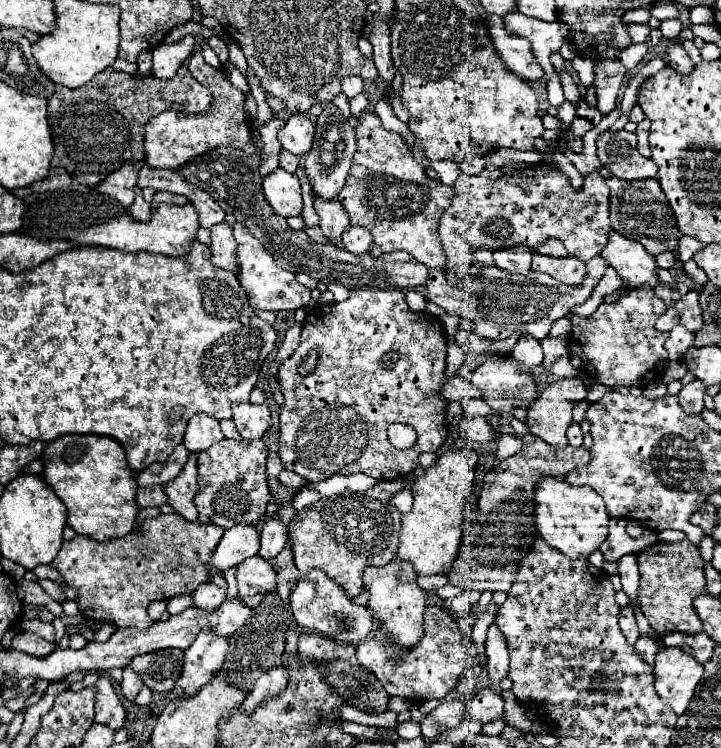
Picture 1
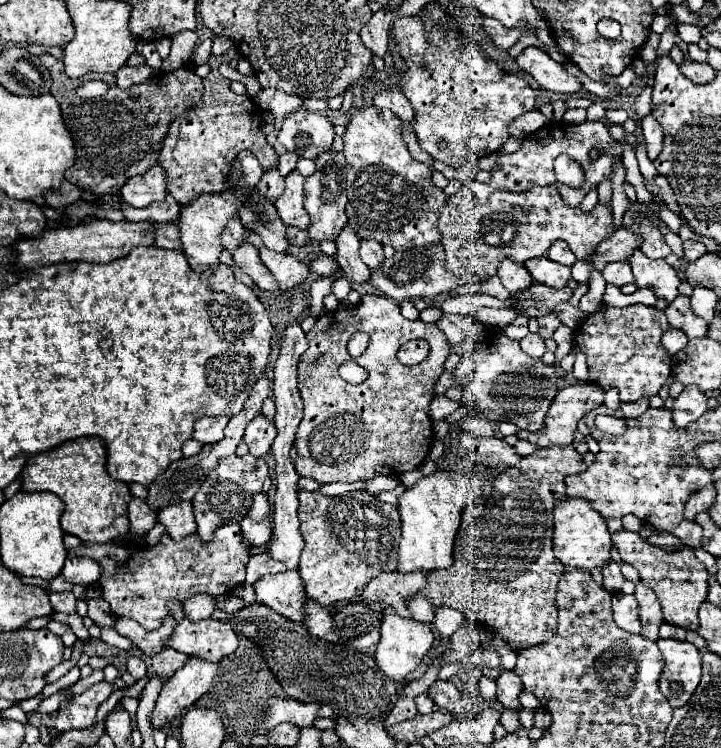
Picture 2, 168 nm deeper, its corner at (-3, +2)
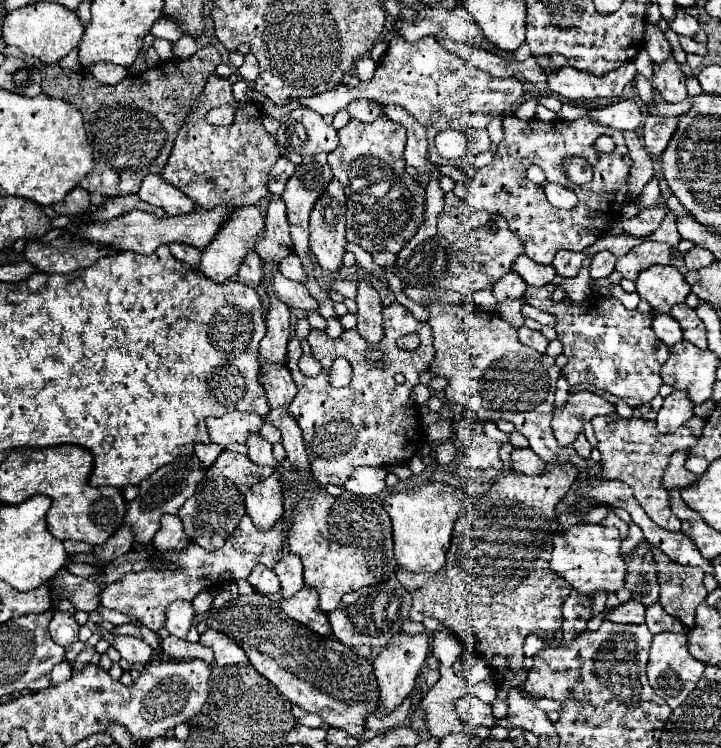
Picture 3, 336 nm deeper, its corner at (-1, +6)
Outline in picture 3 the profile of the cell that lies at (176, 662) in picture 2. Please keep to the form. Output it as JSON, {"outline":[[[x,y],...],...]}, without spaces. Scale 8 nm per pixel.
{"outline":[[[164,636],[162,638],[162,650],[168,658],[172,660],[206,660],[206,664],[214,662],[214,652],[212,648],[206,648],[204,644],[196,642],[188,642],[188,640],[180,640],[176,636]]]}

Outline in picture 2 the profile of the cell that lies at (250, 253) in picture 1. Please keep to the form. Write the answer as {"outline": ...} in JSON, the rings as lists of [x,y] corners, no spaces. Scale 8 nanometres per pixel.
{"outline":[[[268,248],[258,250],[262,264],[272,272],[278,282],[278,294],[290,294],[296,286],[300,286],[308,278],[308,268],[302,266],[296,258],[278,254]]]}

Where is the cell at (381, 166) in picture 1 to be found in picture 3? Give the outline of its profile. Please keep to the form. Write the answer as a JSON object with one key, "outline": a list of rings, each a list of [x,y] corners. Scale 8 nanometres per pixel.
{"outline":[[[380,116],[364,124],[350,120],[338,130],[340,144],[328,154],[328,164],[334,178],[346,192],[346,238],[366,252],[392,252],[398,254],[404,244],[414,238],[418,226],[424,222],[424,188],[406,174],[404,146],[406,132],[400,124]]]}

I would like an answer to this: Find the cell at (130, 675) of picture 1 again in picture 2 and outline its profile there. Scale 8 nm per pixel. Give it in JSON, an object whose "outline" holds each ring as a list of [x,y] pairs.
{"outline":[[[130,656],[126,662],[126,670],[132,674],[134,680],[142,680],[146,676],[146,664],[140,656]]]}

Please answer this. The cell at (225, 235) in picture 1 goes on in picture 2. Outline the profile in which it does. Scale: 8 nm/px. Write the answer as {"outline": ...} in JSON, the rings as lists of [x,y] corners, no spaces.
{"outline":[[[242,242],[238,248],[232,250],[232,258],[238,264],[238,268],[244,274],[248,274],[262,290],[266,290],[266,292],[274,292],[276,290],[276,280],[268,272],[268,268],[260,262],[256,246],[252,246],[250,242]]]}

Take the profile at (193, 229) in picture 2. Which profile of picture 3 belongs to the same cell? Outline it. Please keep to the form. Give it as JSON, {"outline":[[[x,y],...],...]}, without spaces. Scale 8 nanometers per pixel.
{"outline":[[[242,206],[230,216],[230,220],[220,228],[214,242],[202,250],[202,272],[214,282],[234,280],[246,254],[254,250],[254,244],[264,236],[264,218],[256,206]]]}

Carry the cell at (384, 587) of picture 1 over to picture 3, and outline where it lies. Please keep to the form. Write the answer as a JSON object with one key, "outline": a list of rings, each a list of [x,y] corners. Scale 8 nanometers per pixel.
{"outline":[[[404,632],[400,636],[394,636],[394,642],[390,644],[390,648],[386,646],[376,656],[376,660],[372,662],[372,668],[374,668],[374,674],[376,674],[378,688],[380,688],[380,694],[378,694],[378,700],[376,700],[376,708],[374,708],[374,714],[378,718],[388,716],[396,706],[400,706],[404,702],[404,698],[408,698],[412,694],[418,670],[424,664],[426,656],[428,656],[428,634],[408,636]]]}

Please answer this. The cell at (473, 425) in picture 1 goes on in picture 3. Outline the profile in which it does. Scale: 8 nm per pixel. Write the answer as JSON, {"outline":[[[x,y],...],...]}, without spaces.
{"outline":[[[514,448],[511,453],[511,464],[515,471],[524,474],[542,474],[546,470],[546,464],[542,458],[530,448]]]}

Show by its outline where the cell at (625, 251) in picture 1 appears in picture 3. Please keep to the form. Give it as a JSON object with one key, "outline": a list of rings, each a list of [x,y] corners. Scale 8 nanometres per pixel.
{"outline":[[[650,266],[640,272],[636,280],[636,292],[646,300],[656,312],[670,312],[672,306],[686,300],[692,292],[682,272],[674,266]]]}

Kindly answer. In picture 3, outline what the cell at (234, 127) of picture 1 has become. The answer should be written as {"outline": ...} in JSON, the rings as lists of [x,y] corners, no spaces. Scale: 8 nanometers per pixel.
{"outline":[[[216,74],[210,76],[204,92],[196,98],[196,104],[192,106],[192,112],[186,118],[186,124],[180,128],[172,154],[168,158],[168,164],[162,170],[162,178],[176,186],[178,190],[182,190],[186,196],[190,196],[200,208],[216,208],[216,206],[248,206],[248,204],[256,204],[260,200],[264,200],[268,196],[268,188],[266,188],[266,180],[268,180],[268,172],[274,166],[274,162],[280,158],[278,152],[278,144],[274,140],[272,134],[266,132],[266,128],[262,126],[262,112],[256,104],[248,102],[244,106],[238,108],[236,120],[232,126],[212,126],[206,122],[206,114],[222,104],[232,102],[232,84],[224,78],[218,78]]]}

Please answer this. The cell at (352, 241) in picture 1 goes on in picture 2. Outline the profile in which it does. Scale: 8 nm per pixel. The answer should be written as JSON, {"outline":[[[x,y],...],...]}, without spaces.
{"outline":[[[360,240],[360,258],[370,268],[378,268],[384,260],[382,244],[378,244],[376,240]]]}

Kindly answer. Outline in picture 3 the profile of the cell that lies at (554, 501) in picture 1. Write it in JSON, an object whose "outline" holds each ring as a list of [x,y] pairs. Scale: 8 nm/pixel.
{"outline":[[[600,524],[572,526],[564,534],[554,534],[552,538],[552,560],[550,568],[562,576],[574,590],[582,596],[594,598],[596,592],[618,592],[624,586],[624,560],[620,558],[620,532],[614,528],[604,528]]]}

